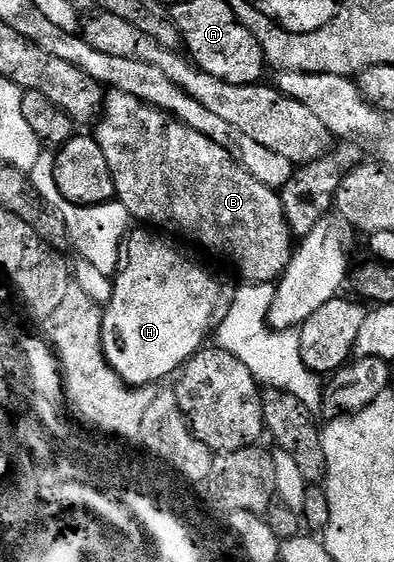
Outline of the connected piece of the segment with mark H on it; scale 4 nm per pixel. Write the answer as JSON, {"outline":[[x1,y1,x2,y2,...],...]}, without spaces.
{"outline":[[135,229,133,233,125,239,124,250,126,255,116,277,113,279,113,290,111,292,110,301,105,303,102,311,102,350,106,354,106,359,110,362,110,367,120,375,122,381,125,382,127,386,131,388,146,388,154,384,150,382,158,382,161,378,168,377,170,373,173,375,175,371,189,362,193,354,197,354,199,350,207,345,206,337,208,337,209,334,211,337,211,335,217,331,218,325,224,320,224,316,228,316,231,295,228,293,228,290,226,294,225,288,222,287,221,280,218,279,212,271,205,270,198,262,193,262,176,243,169,242,166,238,161,238,161,236,158,235,161,233,155,232,153,229,138,229,142,230,136,231,137,229]]}

